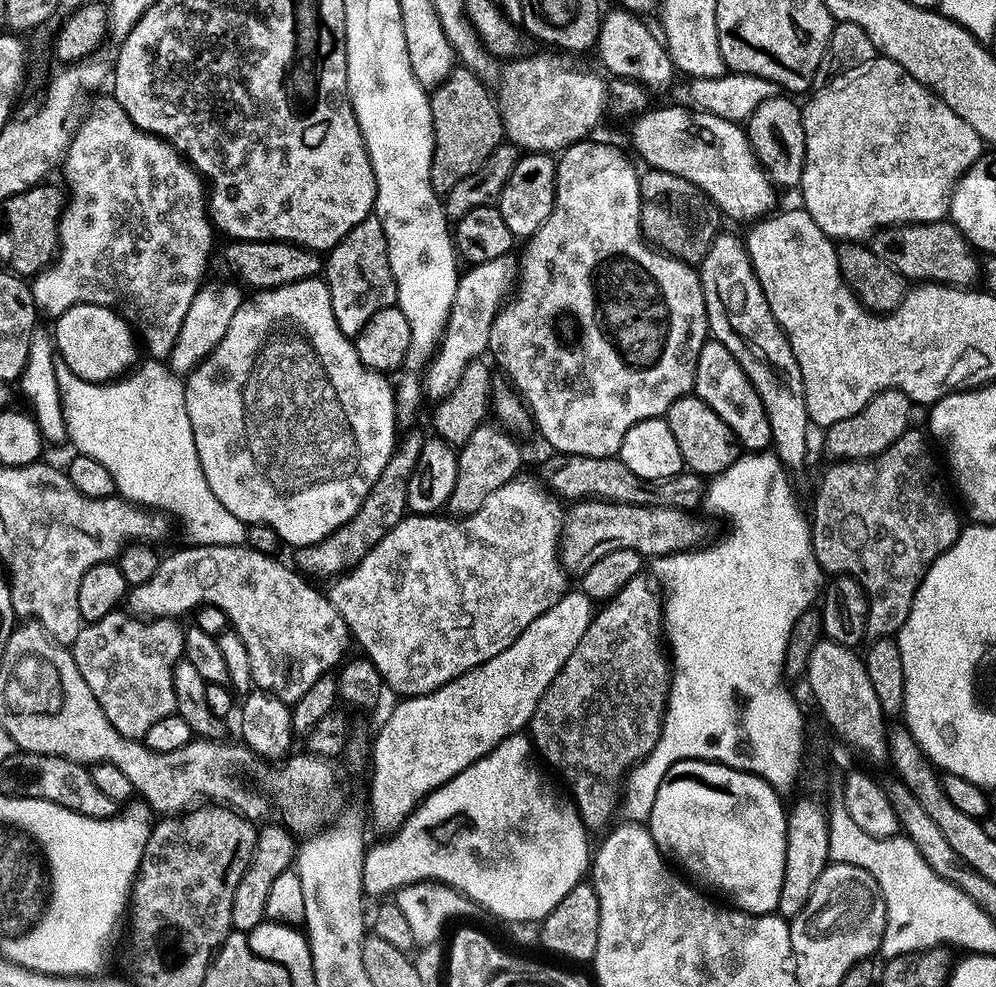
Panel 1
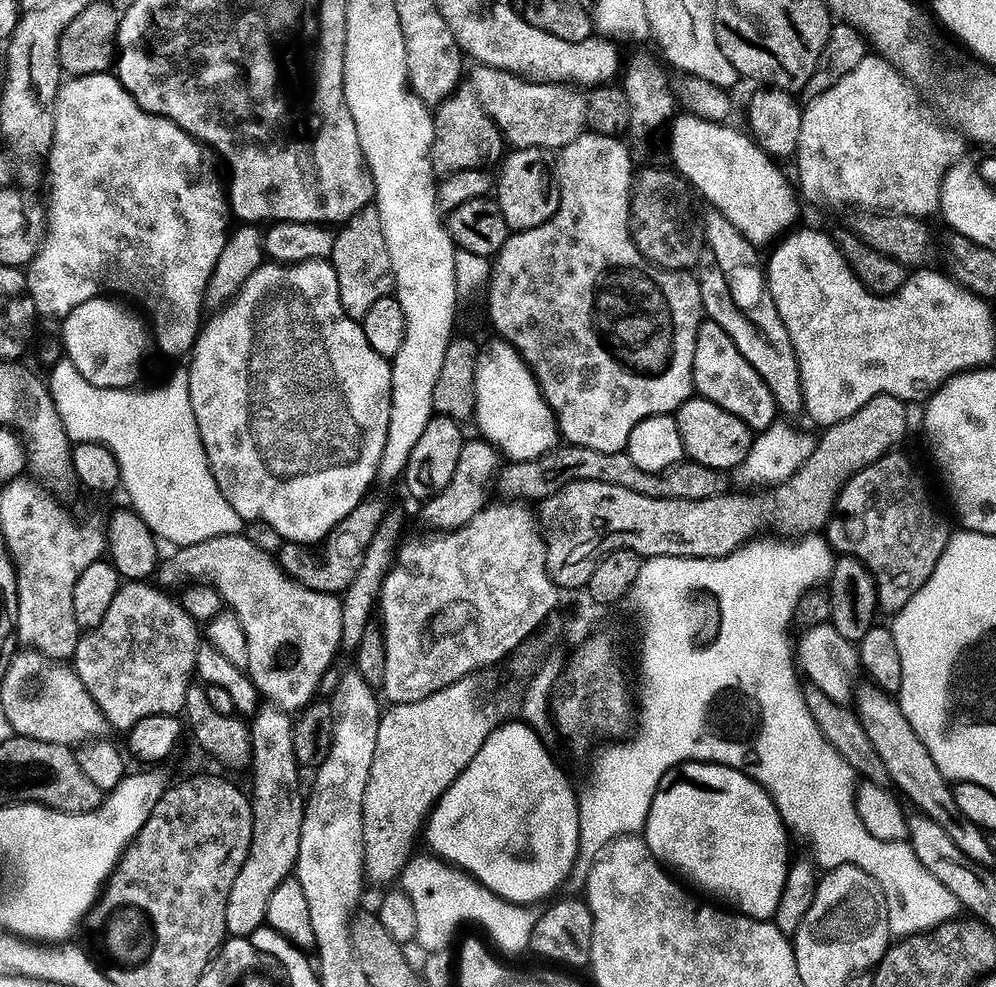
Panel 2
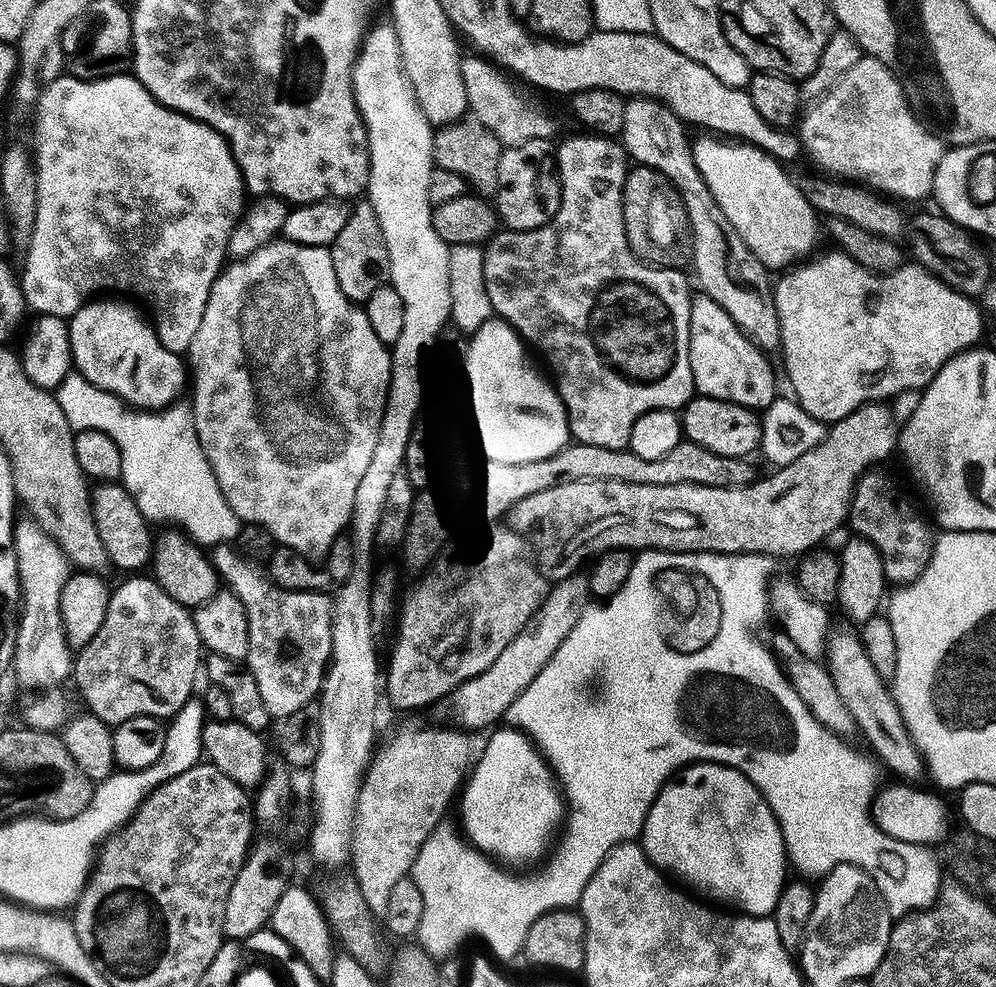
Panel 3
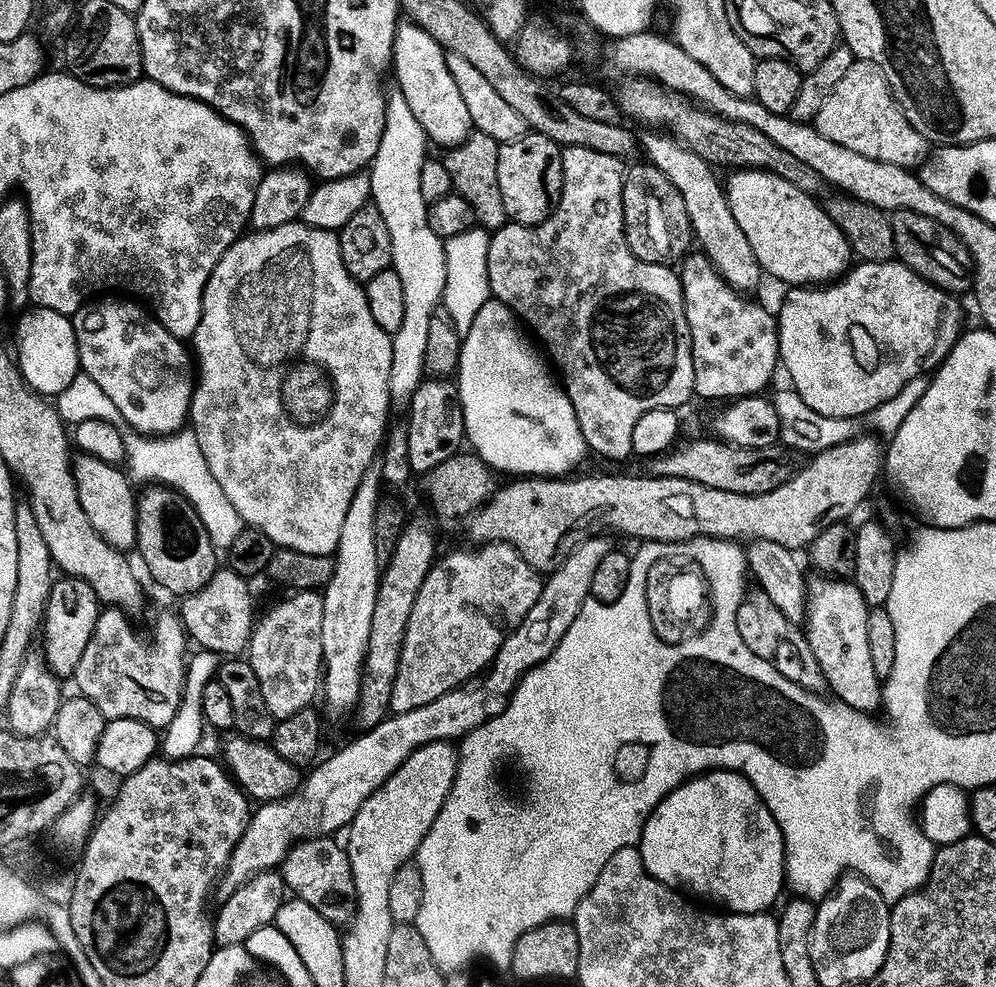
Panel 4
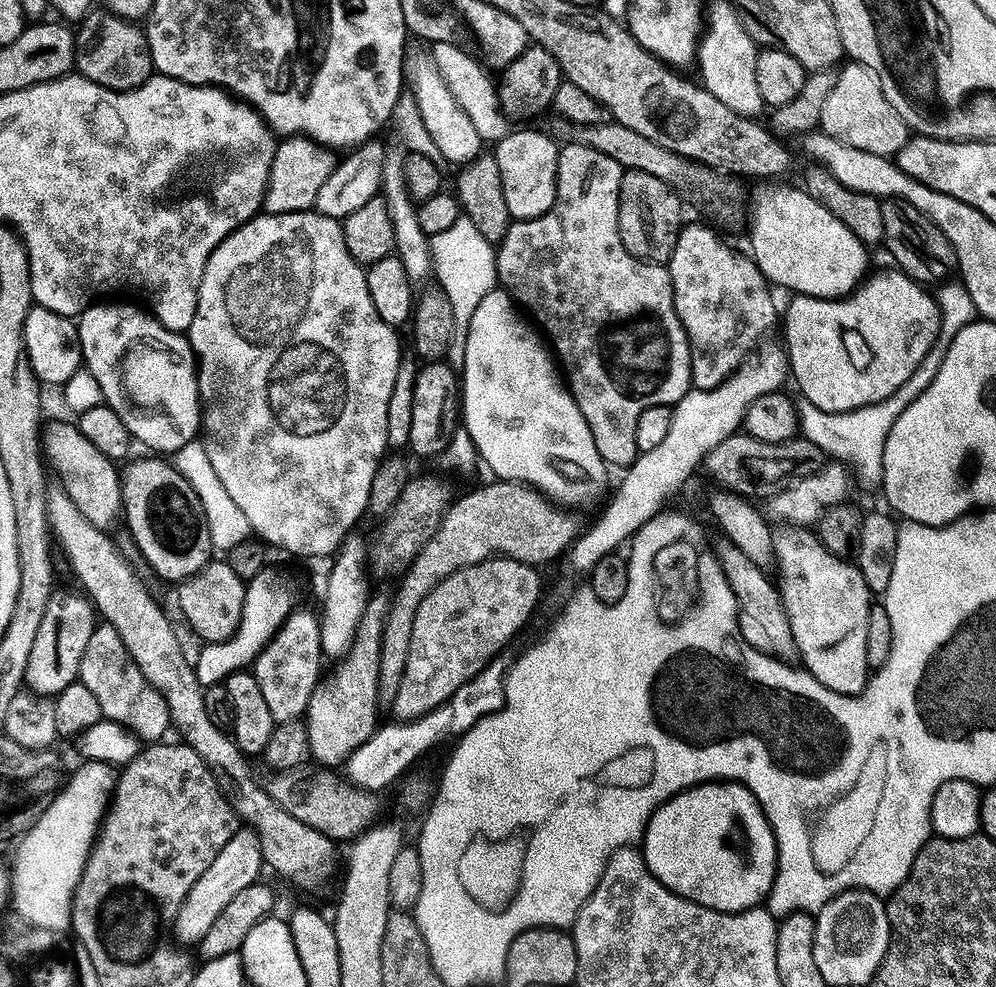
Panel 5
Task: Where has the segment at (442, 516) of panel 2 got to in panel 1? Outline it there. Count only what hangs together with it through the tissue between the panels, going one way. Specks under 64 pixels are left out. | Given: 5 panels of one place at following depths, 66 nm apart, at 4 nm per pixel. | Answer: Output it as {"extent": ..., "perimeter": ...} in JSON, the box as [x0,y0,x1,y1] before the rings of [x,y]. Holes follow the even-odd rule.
{"extent":[446,422,524,517],"perimeter":[[[492,422],[480,424],[478,430],[474,430],[474,434],[466,438],[466,442],[458,449],[458,478],[454,481],[454,494],[450,494],[446,505],[453,517],[474,514],[494,490],[517,479],[519,472],[516,471],[524,460],[524,452],[515,439],[519,440],[511,431]]]}

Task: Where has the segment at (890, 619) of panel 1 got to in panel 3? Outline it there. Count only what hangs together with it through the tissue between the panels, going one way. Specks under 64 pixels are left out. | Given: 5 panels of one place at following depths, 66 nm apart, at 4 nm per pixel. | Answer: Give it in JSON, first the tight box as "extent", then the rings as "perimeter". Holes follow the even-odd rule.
{"extent":[850,470,934,586],"perimeter":[[[869,470],[860,477],[852,491],[850,522],[857,537],[863,538],[876,549],[884,566],[884,579],[893,585],[903,586],[920,575],[932,556],[934,532],[924,525],[924,520],[908,504],[896,497],[896,488],[880,470]]]}

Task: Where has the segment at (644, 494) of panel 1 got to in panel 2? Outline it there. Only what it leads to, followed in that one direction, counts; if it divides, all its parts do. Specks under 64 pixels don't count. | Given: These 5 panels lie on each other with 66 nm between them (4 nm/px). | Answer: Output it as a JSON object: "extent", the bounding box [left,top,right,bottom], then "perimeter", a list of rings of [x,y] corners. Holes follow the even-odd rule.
{"extent":[498,443,725,502],"perimeter":[[[565,443],[533,460],[513,460],[507,466],[501,467],[498,473],[498,484],[500,480],[500,492],[504,495],[501,497],[512,502],[545,500],[550,494],[554,494],[559,488],[564,488],[575,480],[610,482],[610,486],[626,486],[626,490],[634,490],[634,494],[646,494],[646,498],[701,500],[719,496],[725,491],[724,476],[725,473],[721,469],[707,468],[687,458],[661,472],[641,470],[640,467],[634,466],[627,451],[603,452],[590,450],[586,446]]]}

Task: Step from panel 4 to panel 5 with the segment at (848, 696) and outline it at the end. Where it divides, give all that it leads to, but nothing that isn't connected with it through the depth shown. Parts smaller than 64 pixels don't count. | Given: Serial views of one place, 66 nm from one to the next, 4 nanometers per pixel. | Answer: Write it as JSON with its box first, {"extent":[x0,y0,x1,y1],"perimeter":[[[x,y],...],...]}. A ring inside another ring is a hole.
{"extent":[775,526,874,696],"perimeter":[[[792,526],[775,537],[775,563],[780,564],[778,589],[786,618],[793,632],[793,642],[803,667],[830,690],[843,696],[859,696],[870,679],[866,656],[866,622],[874,603],[873,593],[866,586],[859,568],[851,559],[835,556],[823,545],[815,531],[804,526]]]}

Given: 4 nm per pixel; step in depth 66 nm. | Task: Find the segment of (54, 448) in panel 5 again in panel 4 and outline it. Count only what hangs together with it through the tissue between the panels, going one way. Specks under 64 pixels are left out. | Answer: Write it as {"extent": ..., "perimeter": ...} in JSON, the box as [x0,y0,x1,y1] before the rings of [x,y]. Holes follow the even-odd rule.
{"extent":[72,455,137,550],"perimeter":[[[77,455],[72,461],[72,477],[78,490],[78,502],[82,502],[82,510],[86,518],[90,518],[90,526],[98,530],[98,534],[110,546],[121,550],[137,547],[136,512],[137,493],[132,493],[133,481],[114,464],[107,464],[93,456]]]}

